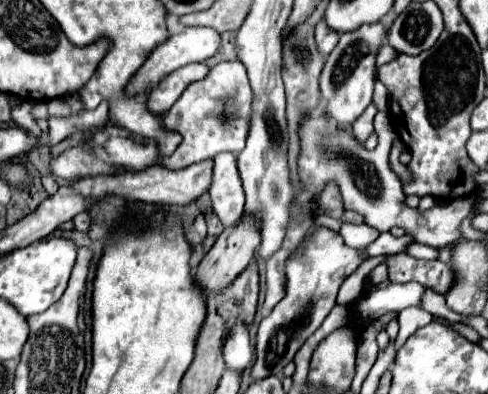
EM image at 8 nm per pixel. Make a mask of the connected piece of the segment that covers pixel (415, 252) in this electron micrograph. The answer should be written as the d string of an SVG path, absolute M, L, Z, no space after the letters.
M422 243L410 245L410 249L406 249L406 253L410 253L412 257L418 257L418 259L436 259L438 257L438 249L422 245Z

